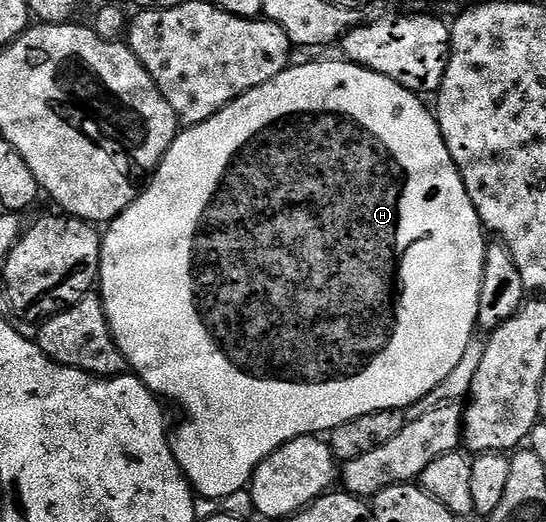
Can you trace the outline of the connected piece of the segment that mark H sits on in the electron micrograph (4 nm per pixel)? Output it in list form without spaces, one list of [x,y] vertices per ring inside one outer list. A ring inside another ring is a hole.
[[[344,61],[342,63],[314,63],[300,67],[288,66],[287,70],[281,72],[277,77],[273,77],[273,81],[265,81],[265,85],[257,85],[253,89],[249,89],[225,109],[221,109],[213,117],[209,117],[209,121],[196,127],[180,130],[172,141],[171,147],[165,153],[165,157],[160,161],[155,174],[150,176],[149,182],[133,201],[133,205],[129,205],[129,209],[125,209],[125,213],[112,219],[106,228],[107,235],[105,231],[99,249],[98,294],[102,298],[111,332],[126,366],[143,380],[148,389],[164,400],[172,399],[187,414],[187,420],[180,425],[179,432],[176,435],[174,432],[173,446],[177,461],[196,496],[205,499],[224,499],[233,493],[244,490],[254,477],[257,465],[261,465],[261,461],[265,461],[265,457],[269,457],[269,453],[273,453],[281,445],[285,445],[297,437],[330,433],[337,425],[345,425],[345,421],[353,421],[362,415],[378,411],[397,411],[413,405],[419,399],[425,398],[431,390],[441,385],[449,373],[457,368],[458,361],[464,356],[466,347],[476,334],[479,322],[477,305],[481,297],[481,277],[485,269],[485,253],[489,239],[485,234],[483,222],[479,219],[473,201],[469,201],[465,181],[461,181],[461,173],[457,169],[453,157],[449,157],[449,149],[441,137],[439,120],[435,118],[432,108],[428,104],[426,107],[423,103],[426,102],[420,96],[405,89],[397,81],[376,71],[359,67],[356,63]]]

